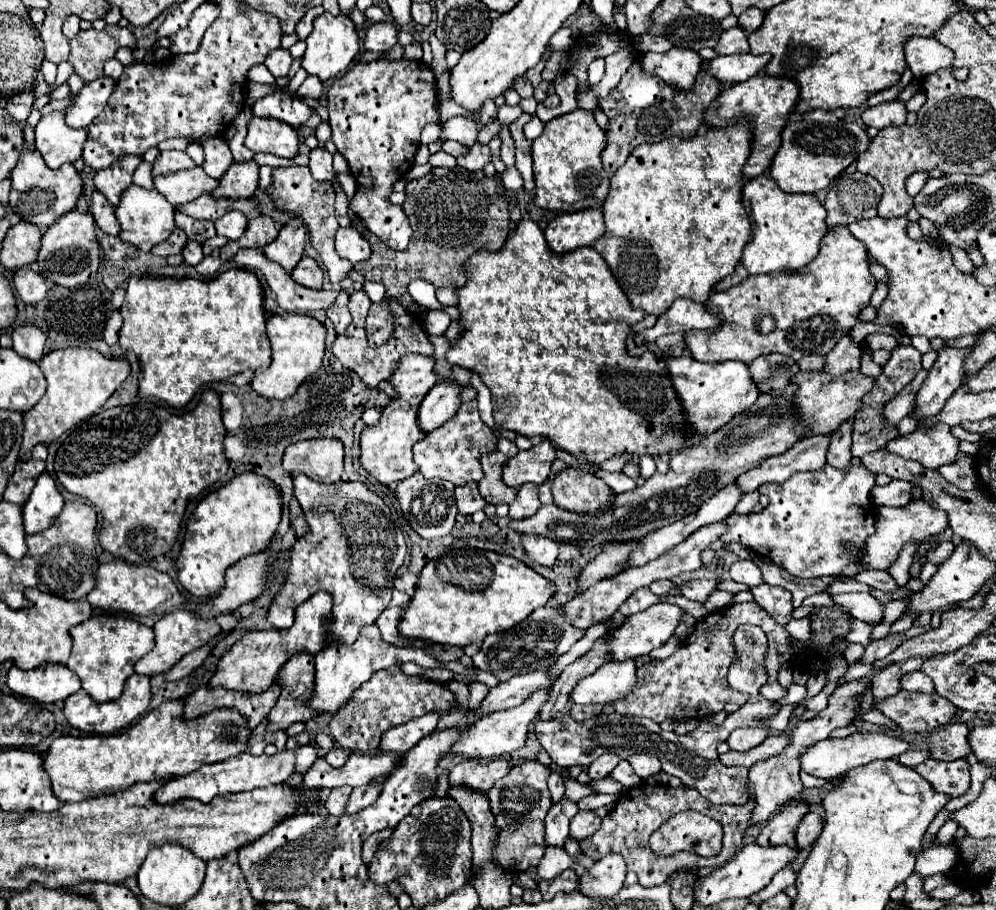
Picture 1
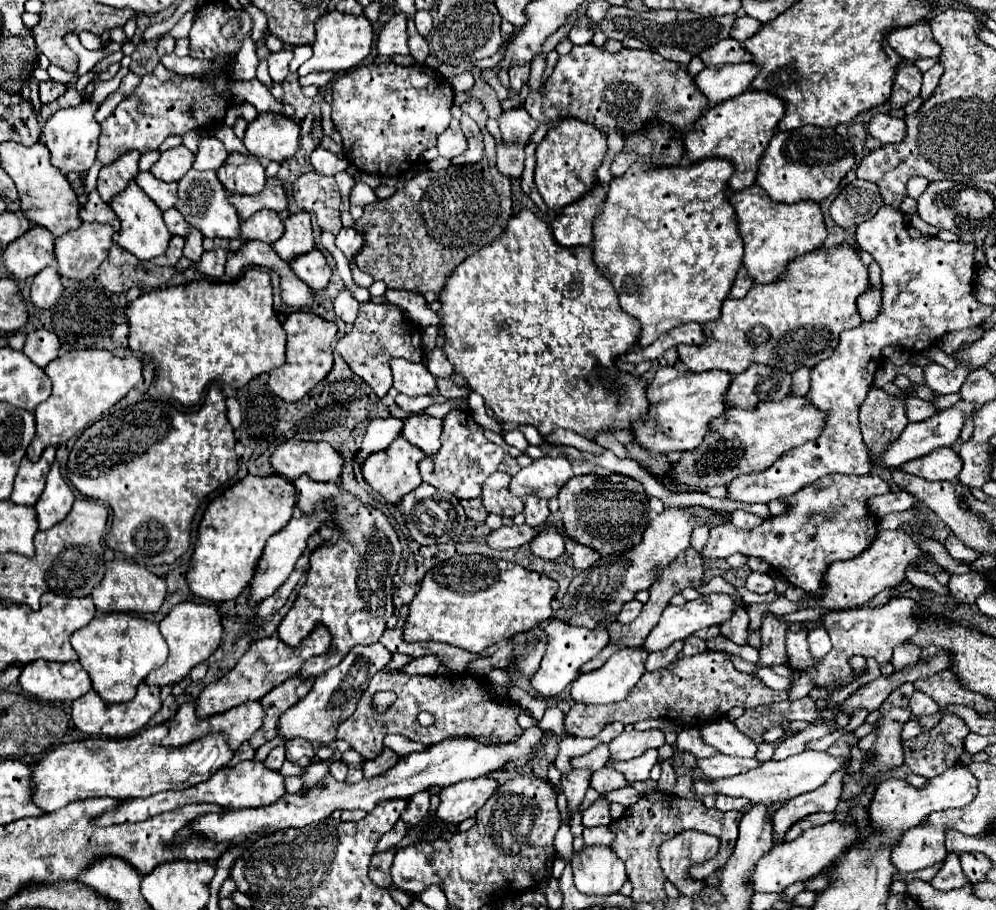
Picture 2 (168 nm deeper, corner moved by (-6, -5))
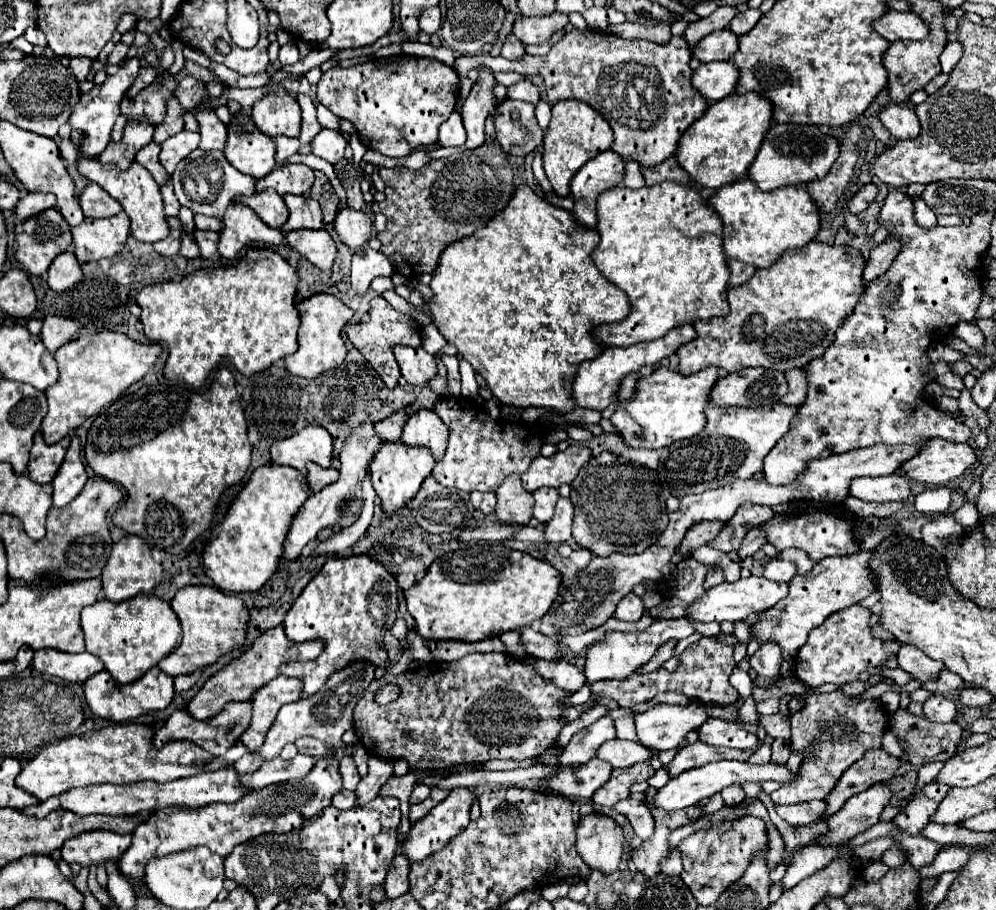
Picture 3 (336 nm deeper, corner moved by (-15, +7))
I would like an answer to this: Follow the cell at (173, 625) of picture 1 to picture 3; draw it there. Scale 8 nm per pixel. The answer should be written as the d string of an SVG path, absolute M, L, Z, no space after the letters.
M183 586L171 600L171 606L181 622L183 628L183 640L181 644L165 656L157 666L169 674L193 674L197 670L203 670L205 666L215 664L221 656L229 654L231 650L241 650L247 638L247 626L249 626L249 612L245 602L235 594L225 594L211 586Z

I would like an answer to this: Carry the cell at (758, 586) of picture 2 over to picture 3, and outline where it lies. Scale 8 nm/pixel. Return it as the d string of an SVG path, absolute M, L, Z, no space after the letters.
M773 558L773 560L767 564L763 576L765 576L767 580L775 580L775 582L789 582L795 574L797 574L797 566L795 566L793 562Z

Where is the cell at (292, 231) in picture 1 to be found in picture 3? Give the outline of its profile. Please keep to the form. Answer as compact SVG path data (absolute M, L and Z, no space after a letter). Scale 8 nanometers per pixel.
M285 194L283 200L289 208L289 218L281 226L283 232L291 232L299 228L311 228L311 230L323 228L321 206L317 200L313 200L311 196L293 196L293 194Z

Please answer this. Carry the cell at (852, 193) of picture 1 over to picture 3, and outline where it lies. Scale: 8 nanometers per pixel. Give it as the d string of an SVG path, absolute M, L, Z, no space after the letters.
M873 184L863 186L863 188L849 200L849 212L861 214L861 212L875 200L875 196L877 196L877 186L873 186Z

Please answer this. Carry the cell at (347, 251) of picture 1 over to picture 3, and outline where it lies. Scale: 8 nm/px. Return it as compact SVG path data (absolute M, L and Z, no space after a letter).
M341 206L333 220L333 230L345 246L357 250L365 246L373 236L373 220L363 210Z

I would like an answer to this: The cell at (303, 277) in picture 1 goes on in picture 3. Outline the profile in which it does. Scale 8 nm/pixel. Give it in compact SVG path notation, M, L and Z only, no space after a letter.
M295 230L285 234L289 246L303 258L321 270L327 270L335 262L335 242L327 230Z

